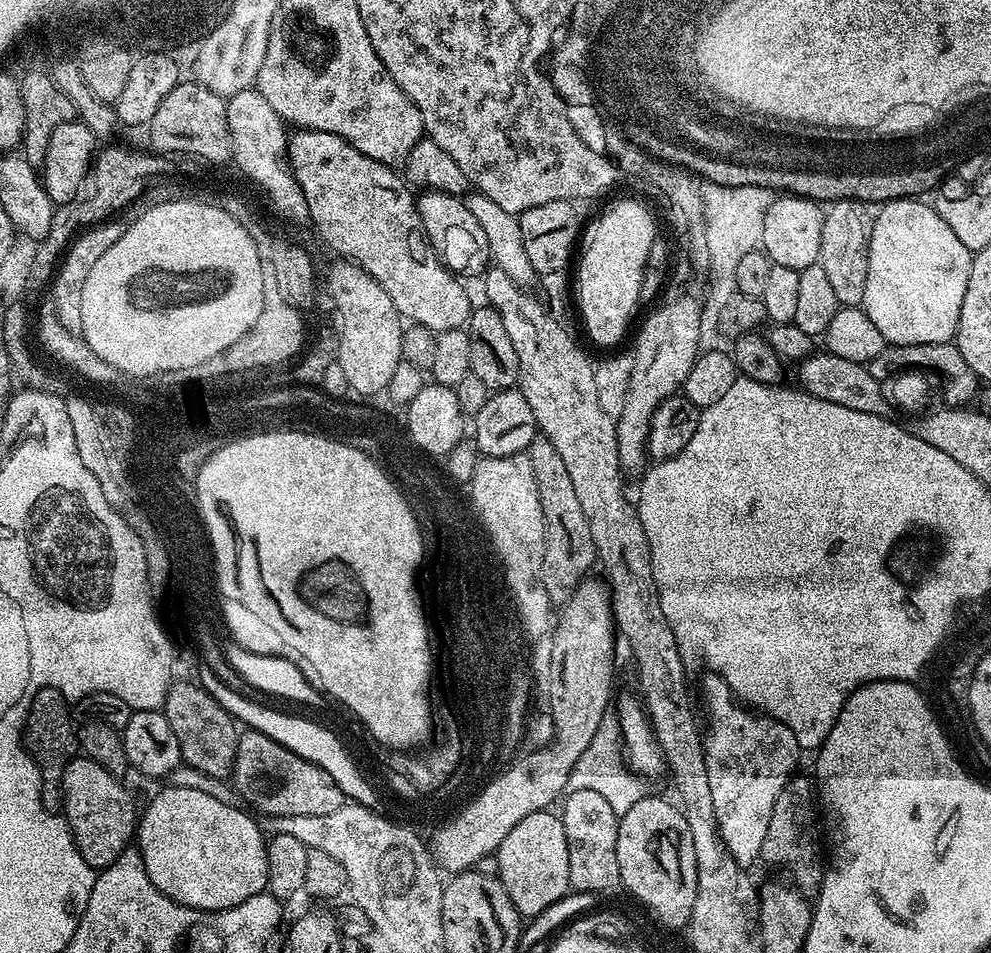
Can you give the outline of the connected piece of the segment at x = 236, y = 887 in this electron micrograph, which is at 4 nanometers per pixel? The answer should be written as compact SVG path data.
M162 788L139 817L138 847L150 882L166 898L203 912L217 912L267 889L266 836L243 807L223 804L200 790Z

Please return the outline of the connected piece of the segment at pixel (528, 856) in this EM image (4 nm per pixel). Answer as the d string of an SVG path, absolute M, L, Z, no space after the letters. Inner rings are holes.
M555 811L526 814L526 818L522 818L522 822L518 822L518 826L514 826L514 830L502 838L495 854L499 882L521 917L531 918L542 914L542 910L569 895L570 850L566 850L566 830Z

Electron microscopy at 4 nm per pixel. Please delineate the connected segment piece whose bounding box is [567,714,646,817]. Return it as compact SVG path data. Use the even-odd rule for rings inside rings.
M612 714L604 715L590 746L586 746L586 750L582 754L582 758L578 758L574 770L570 770L567 791L594 790L599 796L606 798L606 802L610 802L614 814L619 817L626 814L626 810L630 810L630 806L634 806L634 802L638 802L646 795L643 783L645 784L645 781L635 771L630 770L622 755L621 721L617 717L615 720Z

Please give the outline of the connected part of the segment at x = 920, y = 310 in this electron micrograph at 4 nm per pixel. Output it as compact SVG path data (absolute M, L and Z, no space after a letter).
M899 199L890 200L877 211L874 230L870 238L870 266L866 270L866 294L862 305L865 314L882 330L882 338L889 345L894 344L947 344L956 335L956 323L962 310L962 298L966 294L966 282L970 282L970 270L972 269L973 253L966 246L962 246L962 241L954 235L954 230L942 222L942 218L935 212L931 203L923 199Z

